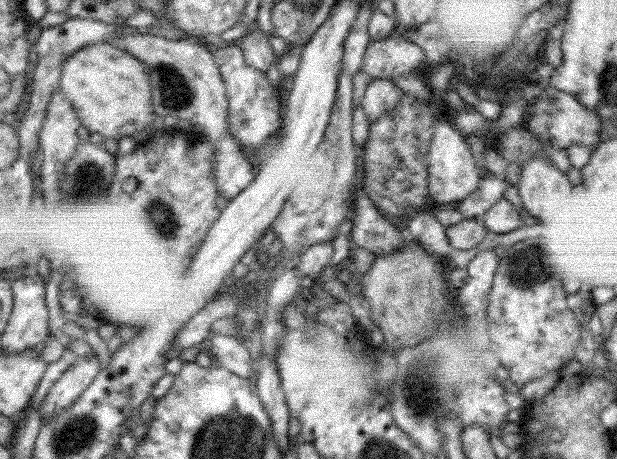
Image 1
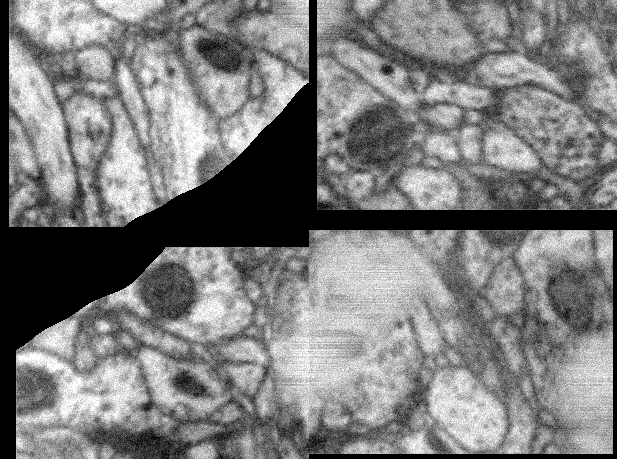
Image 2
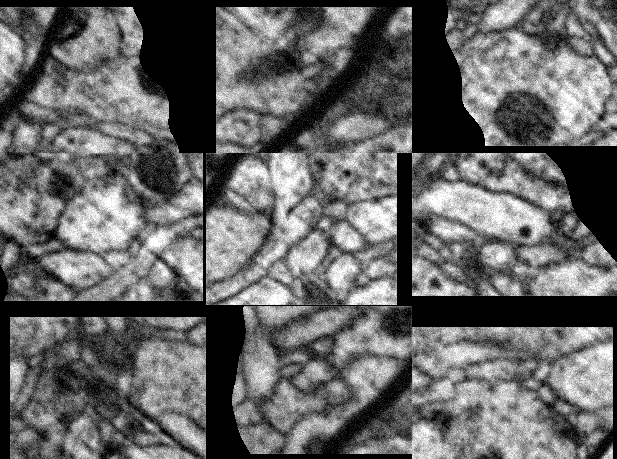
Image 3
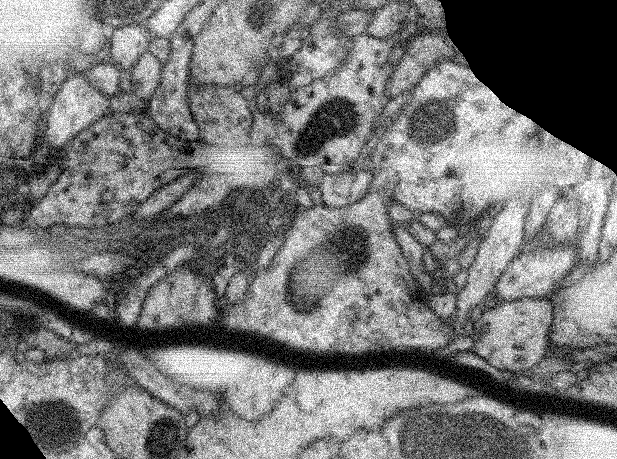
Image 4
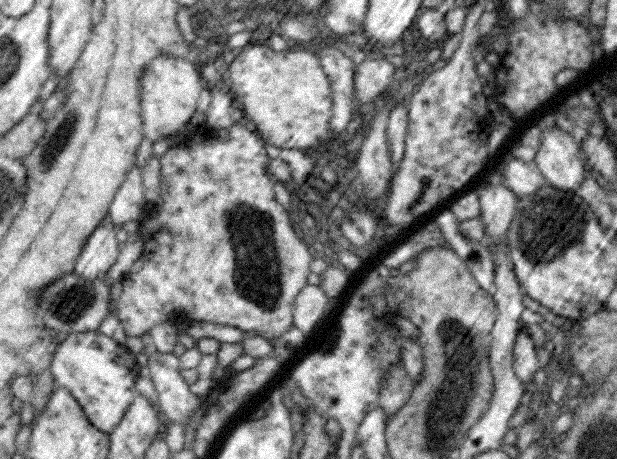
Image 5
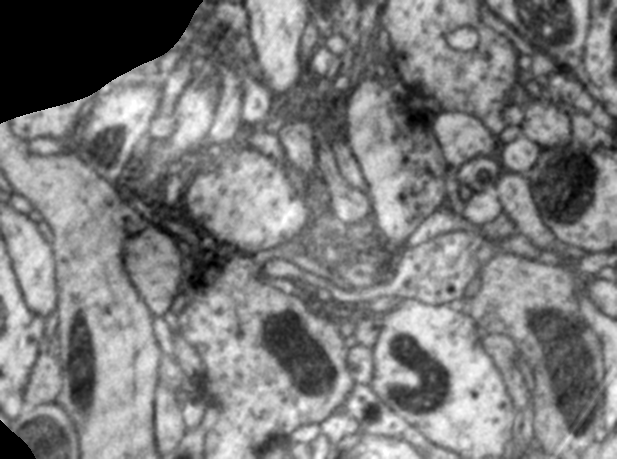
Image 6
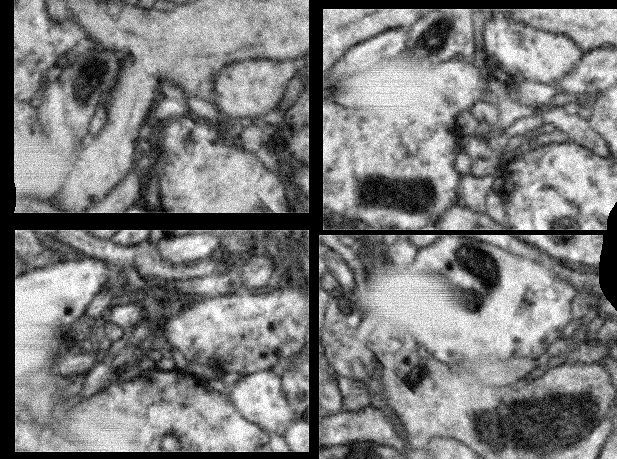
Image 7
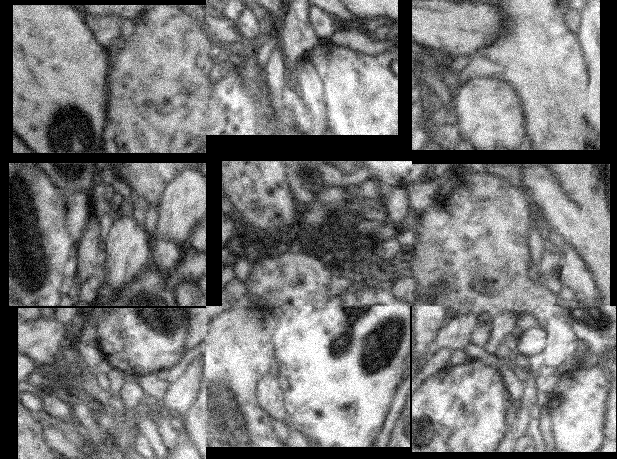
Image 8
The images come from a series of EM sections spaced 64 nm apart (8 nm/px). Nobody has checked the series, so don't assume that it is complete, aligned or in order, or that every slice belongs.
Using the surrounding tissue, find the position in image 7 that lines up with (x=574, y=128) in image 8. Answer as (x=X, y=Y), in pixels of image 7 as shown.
(x=279, y=15)

